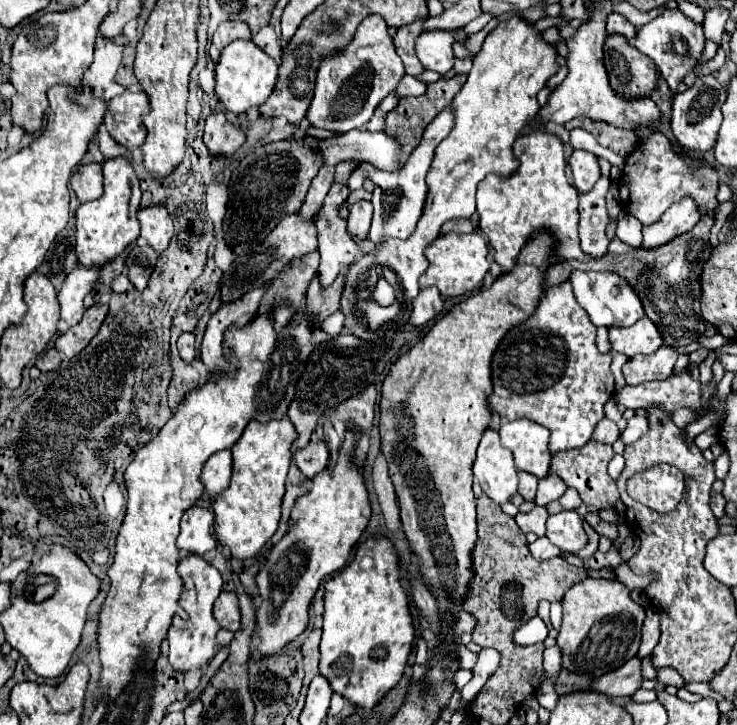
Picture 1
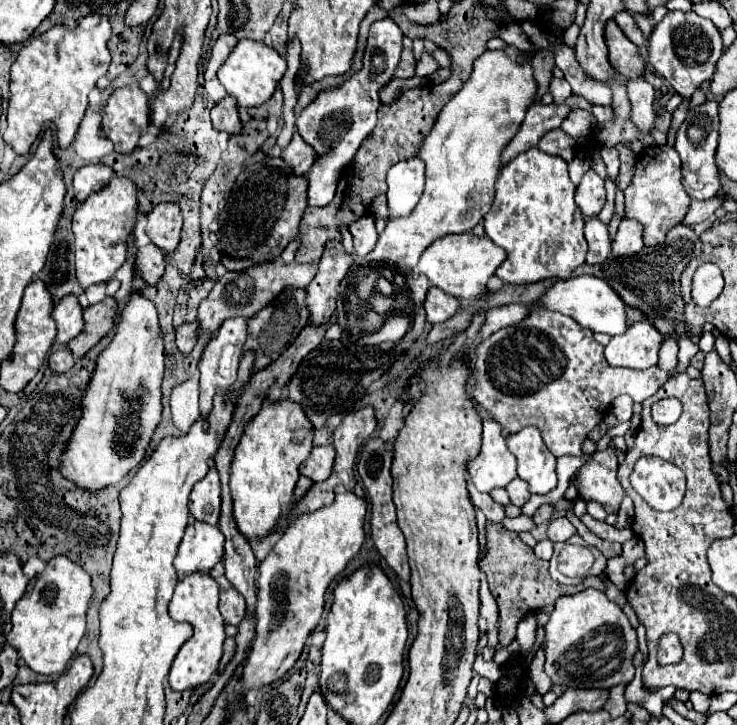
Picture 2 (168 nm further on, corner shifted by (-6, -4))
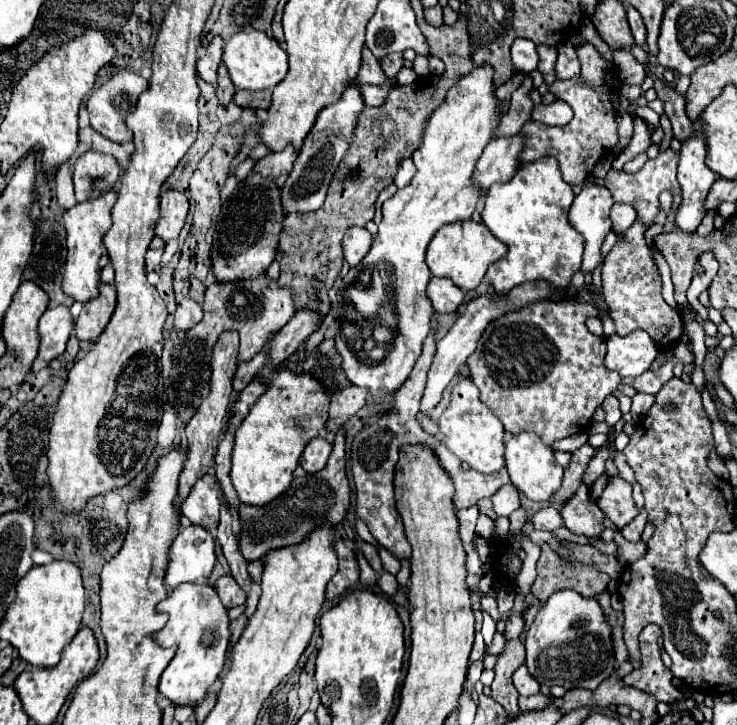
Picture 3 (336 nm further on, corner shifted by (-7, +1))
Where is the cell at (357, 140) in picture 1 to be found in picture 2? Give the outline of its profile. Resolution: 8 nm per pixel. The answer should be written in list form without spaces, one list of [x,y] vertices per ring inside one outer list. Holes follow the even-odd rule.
[[[295,132],[293,140],[283,150],[281,158],[287,164],[291,164],[293,174],[307,174],[311,170],[311,166],[315,164],[315,160],[317,160],[317,152],[315,152],[315,148],[311,144],[303,142],[303,138]]]

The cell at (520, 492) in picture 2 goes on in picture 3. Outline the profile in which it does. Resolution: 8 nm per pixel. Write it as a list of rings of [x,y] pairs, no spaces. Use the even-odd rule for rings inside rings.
[[[510,483],[504,485],[502,489],[498,489],[498,493],[492,495],[492,507],[498,517],[508,517],[512,511],[516,511],[520,507],[518,491]]]

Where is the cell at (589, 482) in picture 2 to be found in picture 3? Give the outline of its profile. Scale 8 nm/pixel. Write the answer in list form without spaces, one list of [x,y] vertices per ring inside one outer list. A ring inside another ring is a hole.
[[[610,477],[604,493],[598,497],[598,507],[618,527],[626,527],[636,515],[638,507],[632,499],[632,485],[620,477]]]

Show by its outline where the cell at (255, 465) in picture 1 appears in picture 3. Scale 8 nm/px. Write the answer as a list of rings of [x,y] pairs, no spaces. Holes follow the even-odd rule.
[[[282,369],[277,377],[272,381],[270,387],[260,395],[260,401],[256,401],[250,407],[250,413],[242,421],[242,425],[236,431],[236,441],[234,441],[234,453],[232,453],[232,471],[230,479],[232,485],[240,497],[242,503],[248,505],[266,505],[280,493],[284,493],[290,487],[292,473],[298,467],[300,455],[306,447],[306,443],[314,437],[318,437],[318,431],[324,427],[328,419],[328,391],[322,383],[310,372],[292,372],[290,369]]]

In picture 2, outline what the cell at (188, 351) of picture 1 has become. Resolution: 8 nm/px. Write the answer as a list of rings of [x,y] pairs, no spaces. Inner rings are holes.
[[[197,322],[183,324],[177,328],[177,348],[183,354],[191,354],[195,342],[197,342]]]

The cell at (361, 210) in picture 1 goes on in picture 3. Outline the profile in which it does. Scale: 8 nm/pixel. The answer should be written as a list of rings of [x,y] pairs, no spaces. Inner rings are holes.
[[[354,227],[348,229],[344,239],[342,239],[342,251],[344,251],[344,261],[350,267],[358,267],[364,255],[370,251],[372,245],[372,235],[364,227]]]

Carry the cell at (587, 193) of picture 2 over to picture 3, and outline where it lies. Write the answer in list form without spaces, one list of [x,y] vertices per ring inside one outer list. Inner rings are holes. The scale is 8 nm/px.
[[[590,185],[584,187],[580,195],[576,195],[568,221],[570,225],[584,237],[584,261],[582,273],[592,275],[592,271],[602,263],[602,243],[606,235],[612,231],[610,207],[614,199],[606,187]]]

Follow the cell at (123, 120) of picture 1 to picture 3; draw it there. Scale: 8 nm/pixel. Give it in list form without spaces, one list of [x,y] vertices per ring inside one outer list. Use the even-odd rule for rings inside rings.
[[[120,71],[120,73],[112,75],[110,81],[104,83],[100,89],[96,89],[86,103],[86,109],[90,113],[90,127],[114,143],[130,141],[130,129],[126,129],[124,119],[134,109],[138,95],[146,89],[146,83],[148,81],[134,71]]]

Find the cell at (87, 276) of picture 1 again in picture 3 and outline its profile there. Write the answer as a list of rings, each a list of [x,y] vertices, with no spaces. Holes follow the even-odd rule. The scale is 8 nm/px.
[[[52,305],[40,317],[38,335],[40,335],[40,349],[38,359],[50,363],[52,359],[60,357],[66,349],[66,341],[72,335],[74,321],[70,317],[70,309],[64,305]]]

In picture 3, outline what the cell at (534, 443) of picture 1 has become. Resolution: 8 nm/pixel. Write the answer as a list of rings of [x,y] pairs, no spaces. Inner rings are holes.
[[[518,433],[506,443],[506,469],[510,475],[512,485],[526,495],[530,501],[544,503],[548,501],[560,487],[562,487],[562,475],[564,469],[556,463],[554,451],[542,443],[542,439],[536,437],[536,433]]]

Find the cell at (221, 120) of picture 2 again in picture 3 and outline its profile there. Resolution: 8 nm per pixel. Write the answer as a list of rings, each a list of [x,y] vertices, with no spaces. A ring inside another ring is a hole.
[[[224,65],[218,67],[218,87],[216,87],[216,95],[220,99],[222,105],[228,105],[234,97],[234,83],[228,75],[228,69]]]

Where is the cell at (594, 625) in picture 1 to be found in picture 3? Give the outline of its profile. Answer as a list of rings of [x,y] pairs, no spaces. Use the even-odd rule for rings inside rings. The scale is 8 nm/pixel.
[[[560,589],[550,595],[536,613],[526,633],[526,667],[530,675],[546,687],[560,685],[564,689],[584,687],[594,691],[616,669],[610,625],[594,599],[586,599],[572,589]]]

